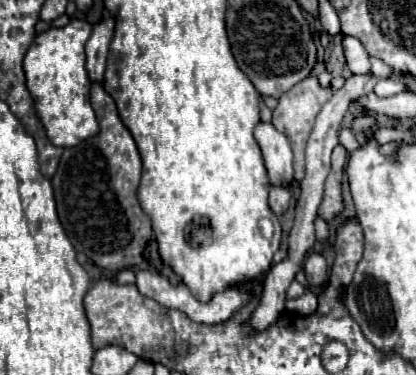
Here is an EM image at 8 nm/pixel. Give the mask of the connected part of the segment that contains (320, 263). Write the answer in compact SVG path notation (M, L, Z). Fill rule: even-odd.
M317 252L307 254L303 270L305 270L305 276L307 276L311 286L323 286L325 284L325 280L327 280L327 262L321 254L317 254Z

